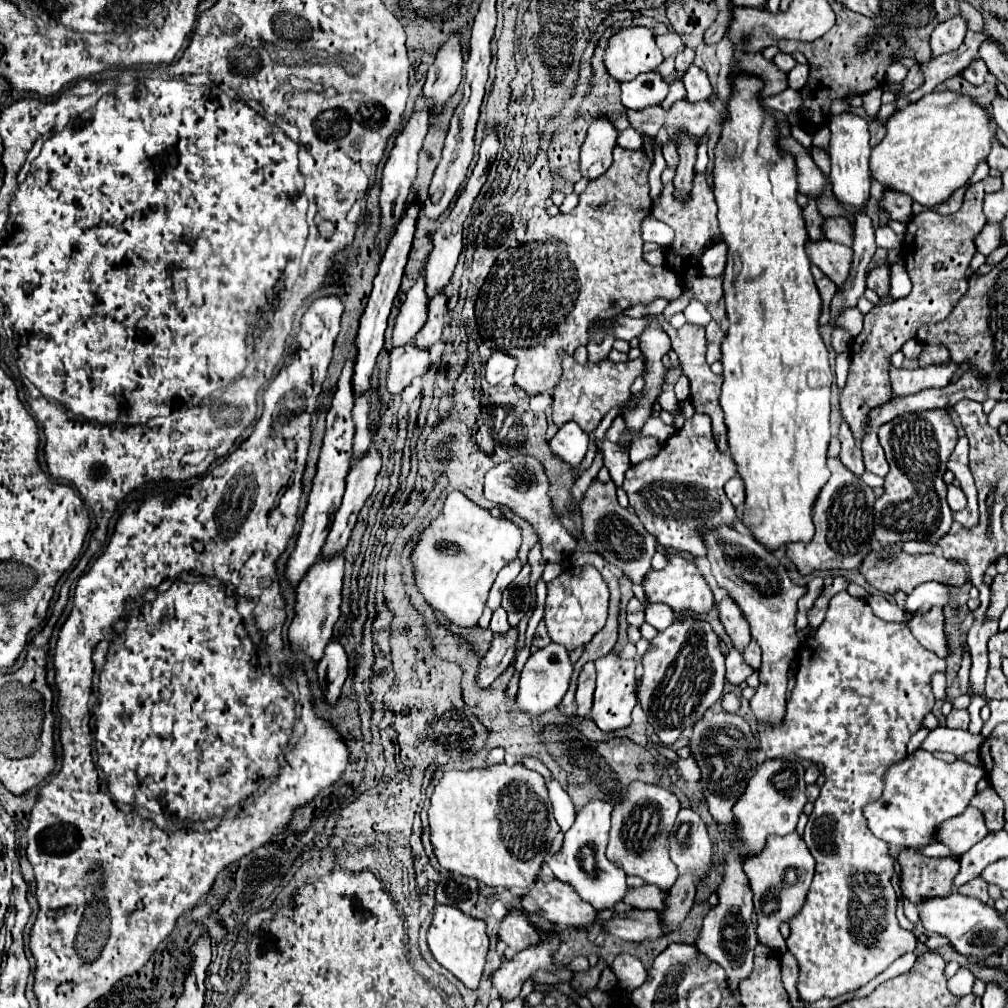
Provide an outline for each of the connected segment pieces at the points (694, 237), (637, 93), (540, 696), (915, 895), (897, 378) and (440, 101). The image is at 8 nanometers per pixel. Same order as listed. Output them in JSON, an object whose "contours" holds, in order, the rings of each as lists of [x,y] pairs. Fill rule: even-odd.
{"contours":[[[[708,172],[706,174],[694,174],[694,182],[692,182],[692,190],[690,190],[690,198],[688,200],[678,200],[674,196],[674,184],[662,184],[662,192],[660,192],[660,200],[658,204],[652,206],[652,216],[664,224],[668,224],[674,230],[674,240],[670,246],[662,246],[664,252],[664,266],[668,270],[672,270],[678,278],[680,278],[680,286],[682,286],[682,296],[676,300],[670,300],[668,306],[664,308],[662,316],[666,320],[670,320],[676,312],[682,312],[690,300],[700,300],[702,304],[716,304],[722,298],[722,276],[710,278],[702,274],[702,266],[700,266],[700,258],[702,254],[714,246],[718,240],[722,240],[722,232],[718,226],[718,218],[714,218],[714,196],[712,196],[712,186],[706,182]]],[[[646,72],[638,74],[638,78],[630,82],[620,82],[620,90],[620,98],[626,108],[642,110],[660,104],[668,94],[668,84],[658,72]]],[[[548,644],[546,648],[536,650],[526,660],[524,670],[520,674],[520,688],[518,688],[518,694],[516,694],[516,706],[522,712],[528,712],[532,716],[540,716],[540,714],[544,714],[548,710],[554,710],[562,702],[562,698],[564,698],[564,694],[568,690],[572,670],[574,668],[572,668],[572,662],[568,658],[568,652],[562,646]]],[[[902,850],[900,864],[900,892],[912,904],[926,898],[942,898],[952,892],[952,880],[960,870],[954,858],[926,858],[916,850]]],[[[942,362],[942,364],[930,364],[926,368],[914,368],[914,370],[902,370],[890,366],[890,384],[892,390],[900,396],[916,394],[924,388],[944,388],[950,384],[954,374],[958,372],[956,362]]],[[[452,32],[446,42],[440,46],[434,64],[428,70],[428,78],[424,84],[424,94],[432,98],[432,116],[442,112],[444,102],[456,92],[460,80],[462,80],[462,46],[460,46],[462,34]]]]}

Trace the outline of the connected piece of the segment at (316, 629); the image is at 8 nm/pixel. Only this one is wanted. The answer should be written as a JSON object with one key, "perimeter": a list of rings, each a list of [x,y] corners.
{"perimeter":[[[336,556],[330,560],[318,558],[316,564],[308,570],[304,580],[296,588],[296,616],[290,624],[290,648],[292,652],[304,652],[316,664],[320,662],[324,648],[332,638],[332,626],[340,616],[340,590],[342,590],[342,576],[344,576],[344,556]]]}

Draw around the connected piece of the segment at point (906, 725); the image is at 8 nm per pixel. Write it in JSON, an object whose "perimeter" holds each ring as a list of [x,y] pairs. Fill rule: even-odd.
{"perimeter":[[[838,592],[830,600],[830,608],[824,622],[818,626],[816,636],[806,638],[802,648],[798,648],[796,686],[788,698],[782,726],[758,725],[759,749],[766,758],[794,754],[812,760],[814,764],[822,764],[826,776],[804,830],[806,844],[816,860],[816,874],[802,910],[790,918],[790,936],[786,938],[788,952],[800,966],[796,988],[806,1002],[836,998],[844,992],[862,988],[896,958],[912,952],[916,946],[916,936],[902,930],[896,920],[896,892],[890,884],[894,860],[888,854],[888,844],[870,834],[862,806],[878,800],[886,770],[906,756],[910,736],[932,710],[934,696],[930,680],[936,672],[946,672],[946,662],[936,658],[936,654],[930,654],[930,650],[912,636],[906,624],[884,622],[872,614],[866,600],[852,598],[848,592]]]}

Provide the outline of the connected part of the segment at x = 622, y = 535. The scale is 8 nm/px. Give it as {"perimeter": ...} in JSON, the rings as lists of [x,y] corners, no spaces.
{"perimeter":[[[594,480],[594,486],[586,492],[582,500],[582,518],[584,518],[584,536],[588,544],[616,570],[628,576],[634,584],[640,584],[646,572],[650,572],[650,560],[656,552],[656,538],[648,534],[634,512],[624,510],[616,500],[614,482],[602,484]]]}

